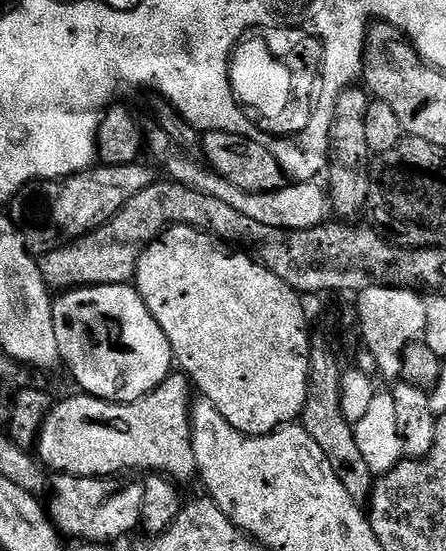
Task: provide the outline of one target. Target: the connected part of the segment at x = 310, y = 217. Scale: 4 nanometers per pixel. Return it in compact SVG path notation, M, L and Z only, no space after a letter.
M148 130L145 135L145 143L149 151L152 151L163 162L163 167L167 170L166 178L170 182L185 185L185 189L197 189L197 193L205 193L205 197L217 197L218 200L233 205L233 209L245 213L245 217L253 217L253 221L261 221L261 225L273 225L273 229L313 229L324 226L325 220L328 218L326 215L329 215L329 195L322 186L318 187L320 185L318 182L291 181L277 191L245 193L241 189L237 189L237 185L229 185L229 181L225 181L225 177L221 177L205 166L198 158L195 160L195 157L188 157L180 151L163 131Z

